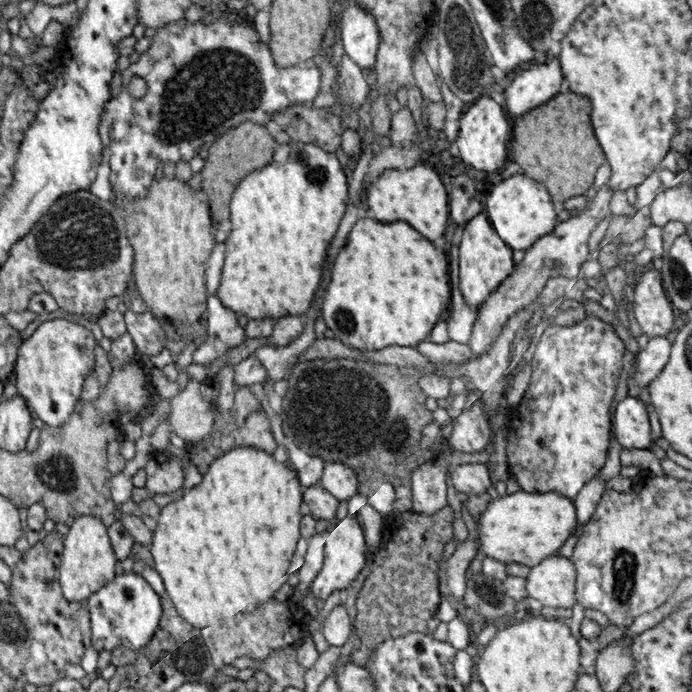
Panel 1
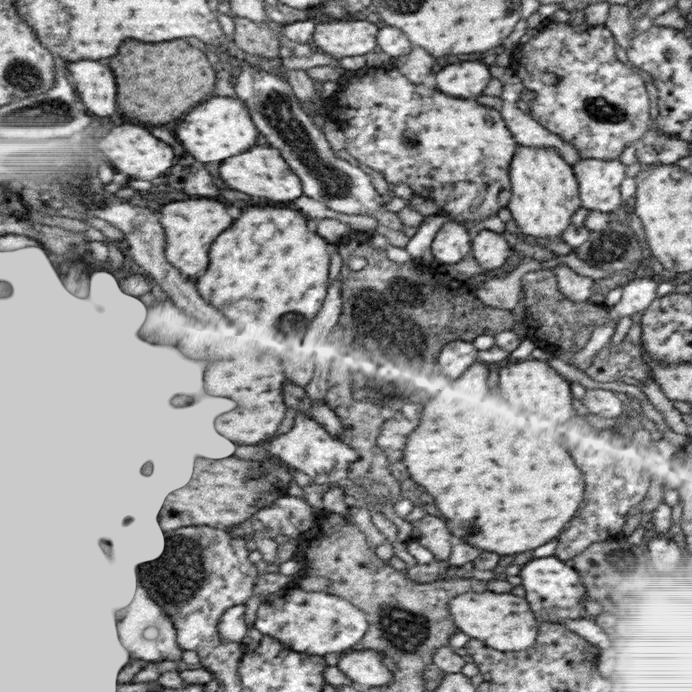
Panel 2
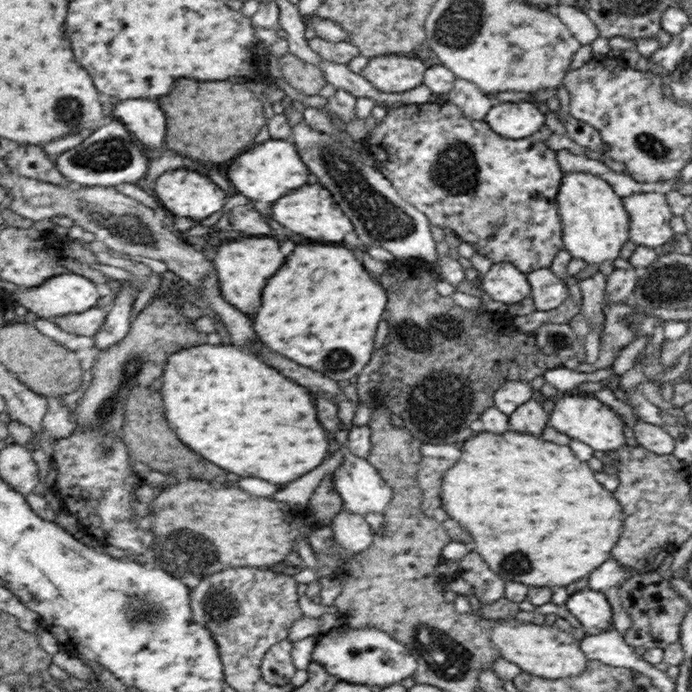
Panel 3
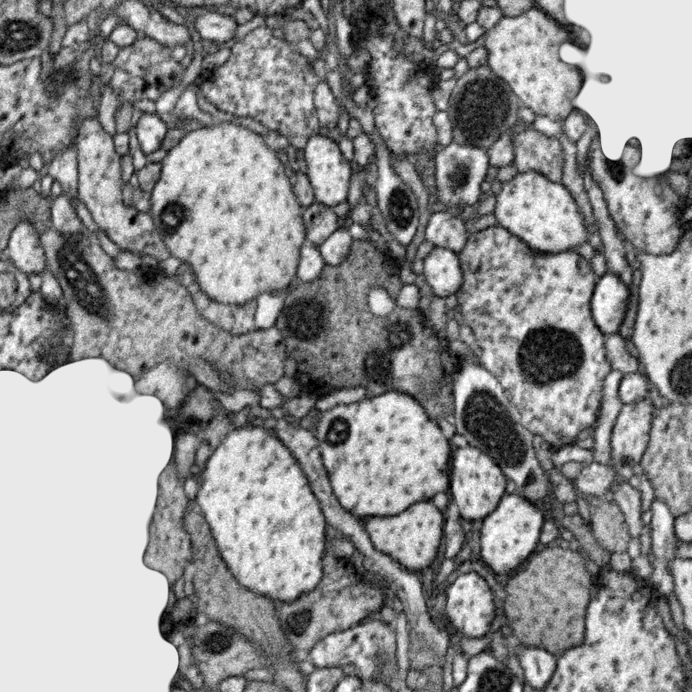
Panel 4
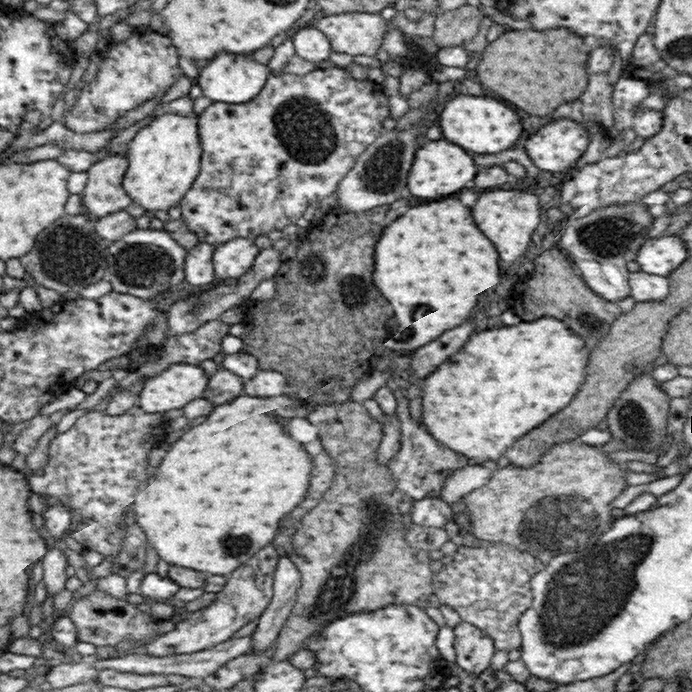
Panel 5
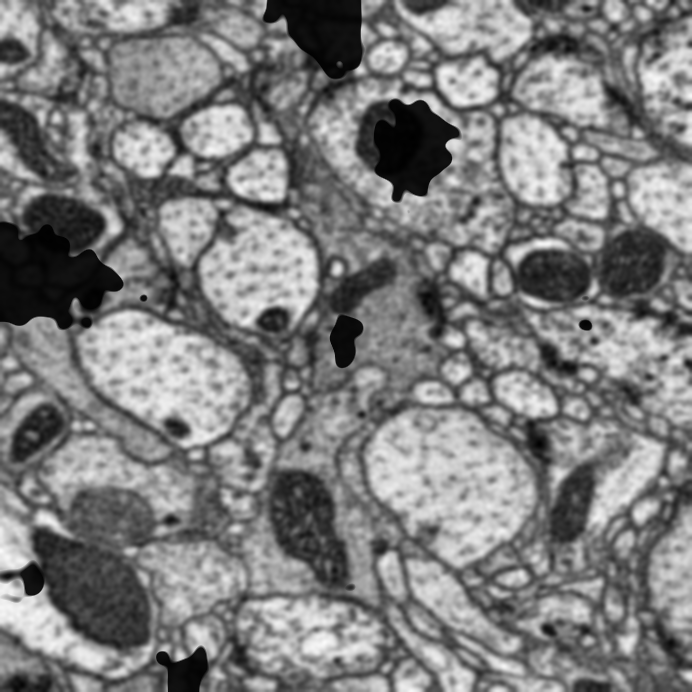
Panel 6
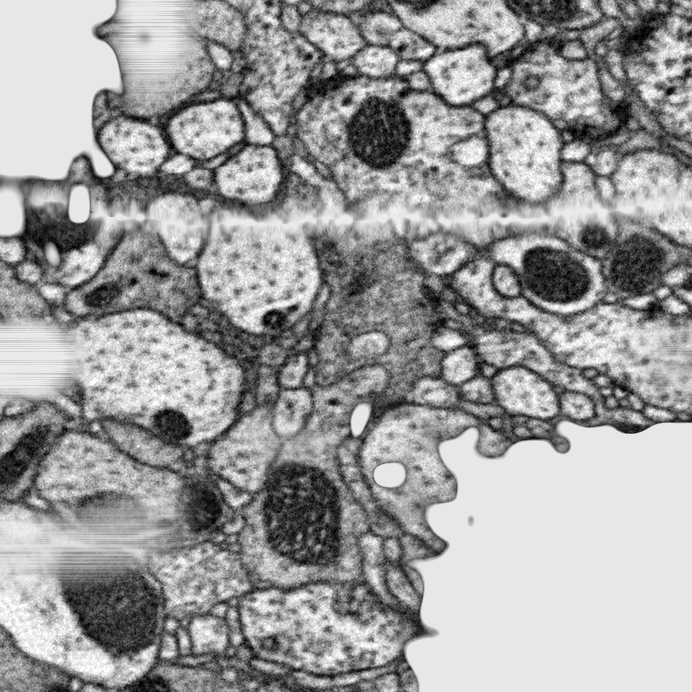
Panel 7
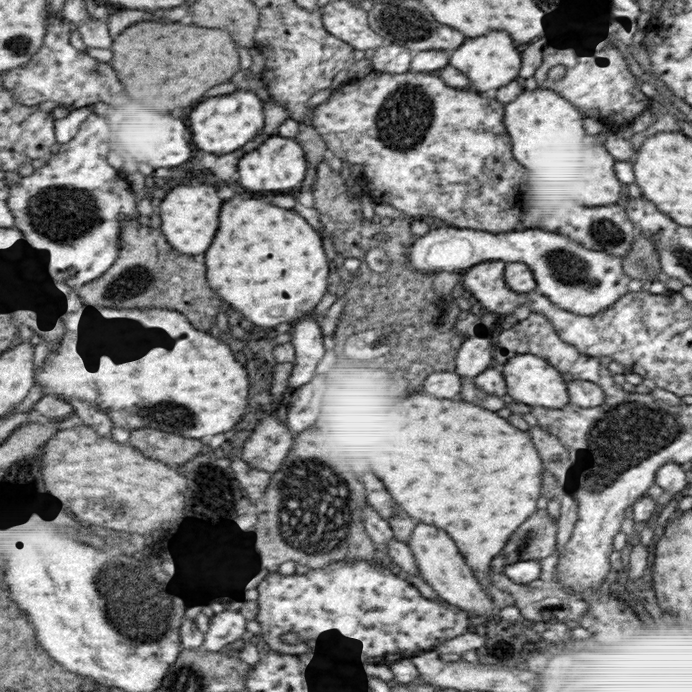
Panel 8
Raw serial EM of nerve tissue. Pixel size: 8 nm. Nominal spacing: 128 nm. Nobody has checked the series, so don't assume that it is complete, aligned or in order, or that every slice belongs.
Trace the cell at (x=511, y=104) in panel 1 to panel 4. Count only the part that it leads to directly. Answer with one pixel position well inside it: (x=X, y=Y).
(x=538, y=663)

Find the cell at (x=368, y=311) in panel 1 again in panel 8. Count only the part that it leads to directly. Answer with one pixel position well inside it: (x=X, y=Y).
(x=267, y=263)

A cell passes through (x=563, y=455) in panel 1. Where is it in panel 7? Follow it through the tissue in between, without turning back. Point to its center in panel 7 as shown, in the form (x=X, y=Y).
(x=409, y=160)

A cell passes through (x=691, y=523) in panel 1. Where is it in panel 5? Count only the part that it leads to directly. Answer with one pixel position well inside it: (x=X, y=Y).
(x=143, y=69)

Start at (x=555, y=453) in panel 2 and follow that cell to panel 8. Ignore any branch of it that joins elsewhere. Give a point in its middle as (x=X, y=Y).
(x=450, y=464)

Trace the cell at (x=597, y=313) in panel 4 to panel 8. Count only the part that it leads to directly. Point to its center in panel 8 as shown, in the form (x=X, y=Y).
(x=489, y=63)

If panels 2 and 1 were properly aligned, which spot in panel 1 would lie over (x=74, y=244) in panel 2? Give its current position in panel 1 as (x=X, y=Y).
(x=382, y=85)

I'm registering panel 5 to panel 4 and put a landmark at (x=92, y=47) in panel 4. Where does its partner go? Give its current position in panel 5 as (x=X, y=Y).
(x=81, y=665)

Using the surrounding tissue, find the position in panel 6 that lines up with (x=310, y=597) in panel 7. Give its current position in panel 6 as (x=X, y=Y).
(x=304, y=597)

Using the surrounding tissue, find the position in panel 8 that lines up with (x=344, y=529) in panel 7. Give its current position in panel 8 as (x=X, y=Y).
(x=363, y=522)

